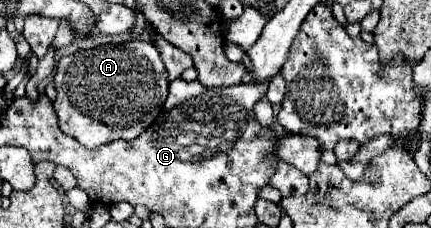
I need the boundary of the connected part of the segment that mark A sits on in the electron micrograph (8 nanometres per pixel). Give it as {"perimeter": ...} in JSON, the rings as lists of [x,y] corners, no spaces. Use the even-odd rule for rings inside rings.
{"perimeter":[[[127,41],[119,45],[101,45],[59,59],[55,73],[57,99],[53,101],[53,107],[57,111],[61,131],[77,139],[81,145],[95,149],[117,139],[135,139],[141,131],[145,131],[167,99],[167,85],[167,71],[153,43]]]}

